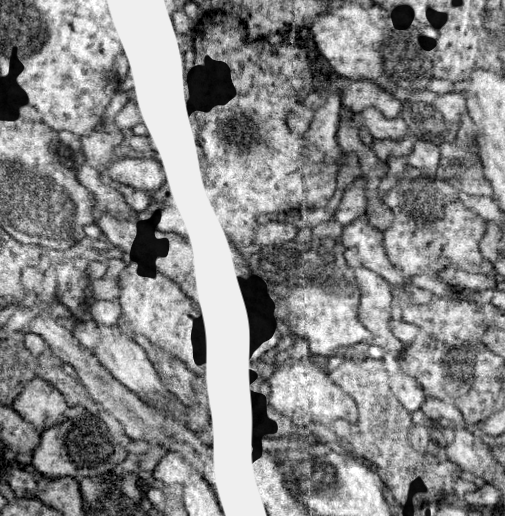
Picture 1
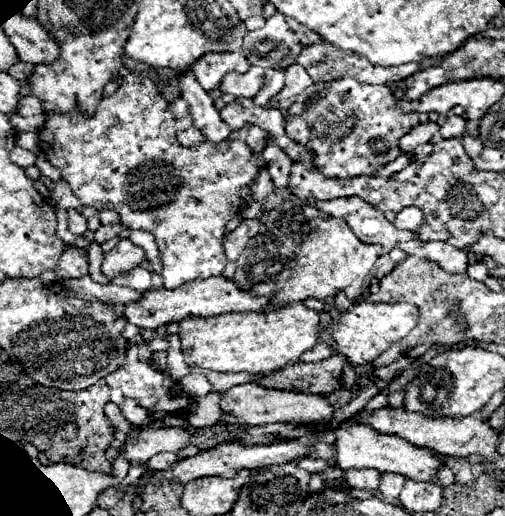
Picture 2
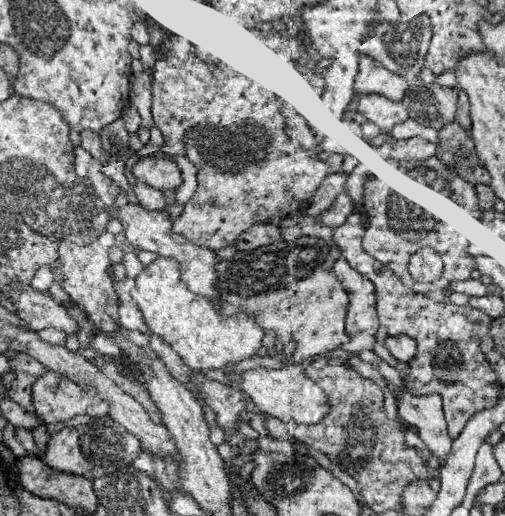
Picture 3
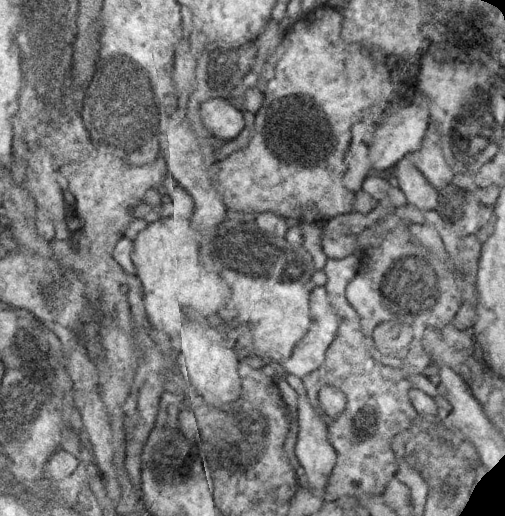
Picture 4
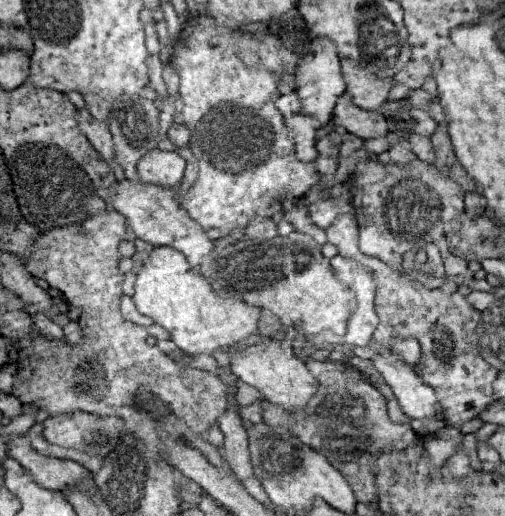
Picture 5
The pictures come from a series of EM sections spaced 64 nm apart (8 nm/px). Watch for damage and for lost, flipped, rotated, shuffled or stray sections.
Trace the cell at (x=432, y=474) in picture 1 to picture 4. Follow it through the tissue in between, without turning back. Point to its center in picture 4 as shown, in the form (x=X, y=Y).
(x=244, y=441)

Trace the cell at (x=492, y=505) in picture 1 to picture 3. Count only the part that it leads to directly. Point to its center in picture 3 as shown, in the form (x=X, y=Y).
(x=494, y=494)

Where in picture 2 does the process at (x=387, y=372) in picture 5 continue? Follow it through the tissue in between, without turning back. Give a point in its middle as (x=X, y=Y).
(x=500, y=252)

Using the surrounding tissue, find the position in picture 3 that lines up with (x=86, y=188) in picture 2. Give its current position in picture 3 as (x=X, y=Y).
(x=162, y=110)

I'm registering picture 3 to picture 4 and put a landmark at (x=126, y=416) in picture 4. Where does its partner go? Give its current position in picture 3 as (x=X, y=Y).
(x=220, y=454)

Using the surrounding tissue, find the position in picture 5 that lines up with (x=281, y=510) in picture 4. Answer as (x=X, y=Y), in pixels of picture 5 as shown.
(x=420, y=468)

